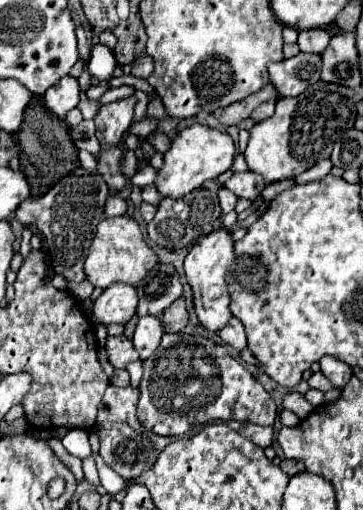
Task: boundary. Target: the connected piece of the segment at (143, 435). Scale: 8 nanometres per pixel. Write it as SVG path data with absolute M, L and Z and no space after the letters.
M108 386L100 406L98 406L98 426L100 426L100 456L106 460L114 472L118 472L128 484L134 482L154 460L160 456L162 448L170 442L166 436L158 436L154 432L146 432L142 428L142 422L136 416L136 406L138 406L138 396L140 388L128 386L128 388L118 388L118 386Z

